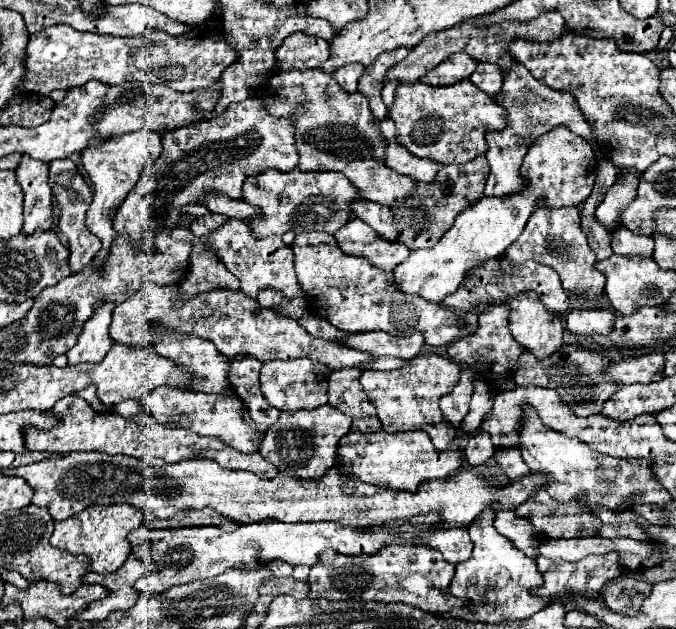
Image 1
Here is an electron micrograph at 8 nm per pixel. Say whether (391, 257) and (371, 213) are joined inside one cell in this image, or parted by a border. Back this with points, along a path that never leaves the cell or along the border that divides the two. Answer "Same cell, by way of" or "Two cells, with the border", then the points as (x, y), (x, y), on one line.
Two cells, with the border (354, 216), (369, 224), (369, 227), (372, 227), (373, 231), (378, 232), (382, 238), (390, 242), (397, 241)

